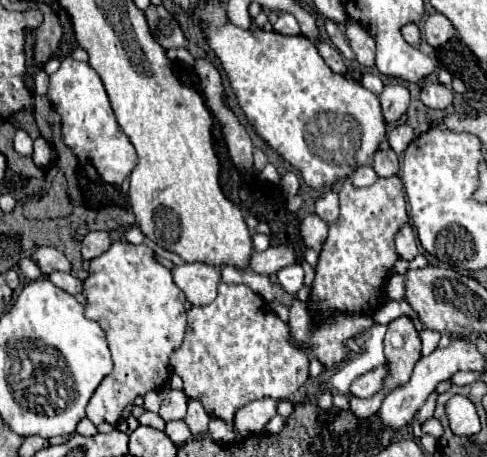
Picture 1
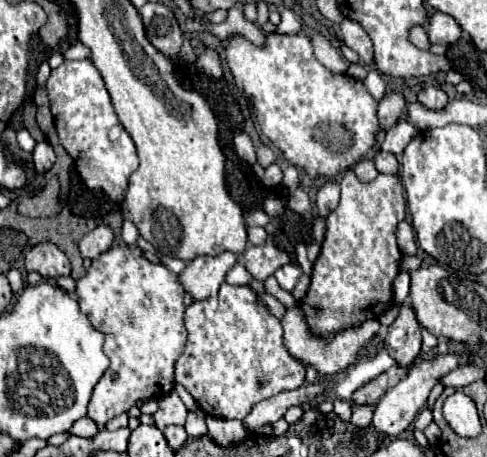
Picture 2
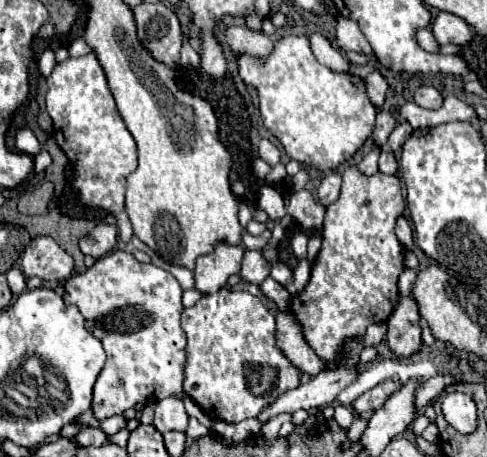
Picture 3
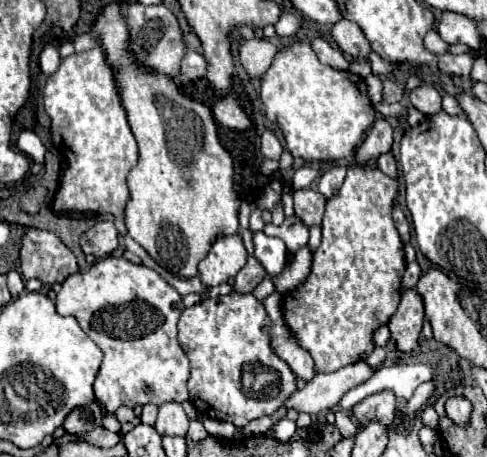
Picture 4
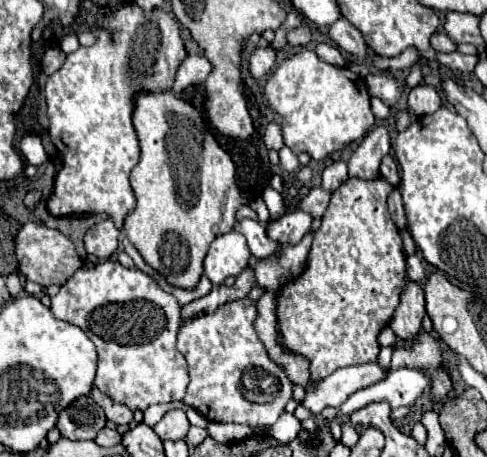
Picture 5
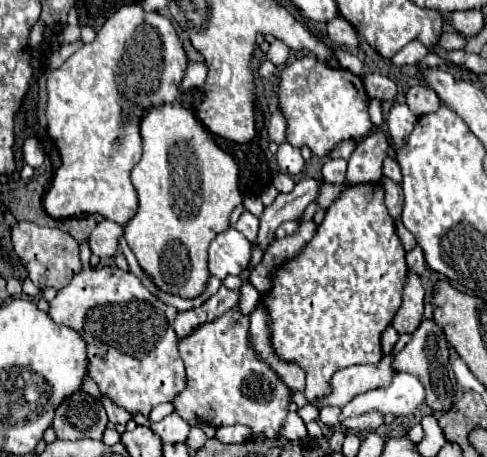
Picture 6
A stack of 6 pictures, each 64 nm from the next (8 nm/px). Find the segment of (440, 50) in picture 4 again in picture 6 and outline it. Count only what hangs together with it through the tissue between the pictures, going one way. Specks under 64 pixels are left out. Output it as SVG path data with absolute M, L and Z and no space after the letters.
M446 26L444 36L440 38L440 44L442 44L446 50L458 50L458 48L464 48L464 46L466 46L466 38L460 36L452 26Z

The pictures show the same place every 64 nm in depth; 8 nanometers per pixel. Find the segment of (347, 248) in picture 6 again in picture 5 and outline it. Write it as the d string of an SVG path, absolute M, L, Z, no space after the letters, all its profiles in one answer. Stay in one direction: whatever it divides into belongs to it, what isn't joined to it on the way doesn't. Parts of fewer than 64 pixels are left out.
M348 178L334 194L328 210L322 216L322 226L314 234L312 248L308 252L306 266L300 276L288 280L276 296L278 340L288 352L294 352L310 362L308 392L334 370L352 364L376 362L380 344L378 334L388 326L398 302L400 292L406 286L406 256L396 224L392 222L386 206L386 198L392 192L392 184L384 178L360 180Z

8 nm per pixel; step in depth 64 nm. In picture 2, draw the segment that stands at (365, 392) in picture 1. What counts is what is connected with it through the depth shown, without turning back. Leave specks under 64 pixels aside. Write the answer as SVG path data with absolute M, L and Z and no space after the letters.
M382 374L376 380L368 382L366 386L362 386L360 390L356 390L356 394L352 396L354 404L378 404L378 400L384 396L384 392L388 390L388 376Z

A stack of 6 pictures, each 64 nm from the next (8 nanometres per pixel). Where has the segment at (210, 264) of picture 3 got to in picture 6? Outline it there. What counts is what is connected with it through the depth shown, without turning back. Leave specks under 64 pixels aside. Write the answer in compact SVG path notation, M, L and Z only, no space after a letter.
M228 228L210 242L210 274L224 280L228 274L240 276L248 268L250 248L246 236Z

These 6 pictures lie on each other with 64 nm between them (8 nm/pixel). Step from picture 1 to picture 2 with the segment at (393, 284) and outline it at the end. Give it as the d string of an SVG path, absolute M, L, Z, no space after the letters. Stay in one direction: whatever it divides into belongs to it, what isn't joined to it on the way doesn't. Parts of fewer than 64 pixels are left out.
M400 272L394 280L394 302L400 304L408 298L410 292L410 274L408 272Z

